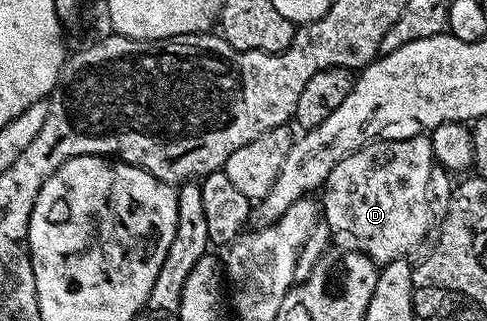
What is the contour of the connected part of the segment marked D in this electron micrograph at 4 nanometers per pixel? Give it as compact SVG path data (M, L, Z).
M405 136L402 140L385 140L389 138L378 138L371 144L365 144L359 150L355 150L355 154L351 154L347 158L343 158L343 162L339 162L339 166L335 166L335 170L331 170L331 174L325 180L323 185L323 193L325 197L320 197L319 204L323 209L324 223L329 225L330 233L341 236L346 236L350 240L352 247L358 252L363 252L365 255L373 259L374 264L378 266L391 263L393 259L408 257L410 253L416 249L424 236L430 235L431 221L429 219L429 183L431 182L431 170L435 167L433 157L432 142L430 137L424 136Z

